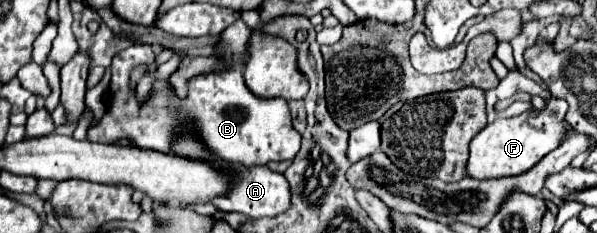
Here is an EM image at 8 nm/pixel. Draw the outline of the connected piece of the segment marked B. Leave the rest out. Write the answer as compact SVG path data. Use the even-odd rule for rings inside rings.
M241 19L235 25L227 27L227 31L223 31L219 35L219 41L215 45L217 47L217 61L225 63L227 69L191 77L185 99L175 95L169 79L157 79L157 81L153 81L153 89L151 89L149 97L139 101L135 97L137 89L131 85L131 71L135 67L139 67L139 65L145 65L147 67L145 75L157 73L155 55L151 51L151 45L141 45L141 43L135 43L135 45L119 51L119 55L115 55L115 59L111 63L109 103L105 105L103 117L95 125L91 125L87 129L87 139L97 141L97 143L117 143L121 139L127 139L127 141L131 141L131 143L135 143L139 147L147 147L147 149L155 149L155 151L169 151L171 145L175 143L175 139L183 131L189 129L189 131L195 133L197 141L203 143L207 147L207 151L211 155L215 155L217 159L221 159L221 161L253 167L253 165L267 165L269 161L293 159L299 153L301 135L293 129L291 111L289 111L287 101L285 99L255 99L255 95L251 95L251 91L247 91L247 85L243 83L243 63L245 63L245 49L247 49L249 35L251 35L251 29Z

